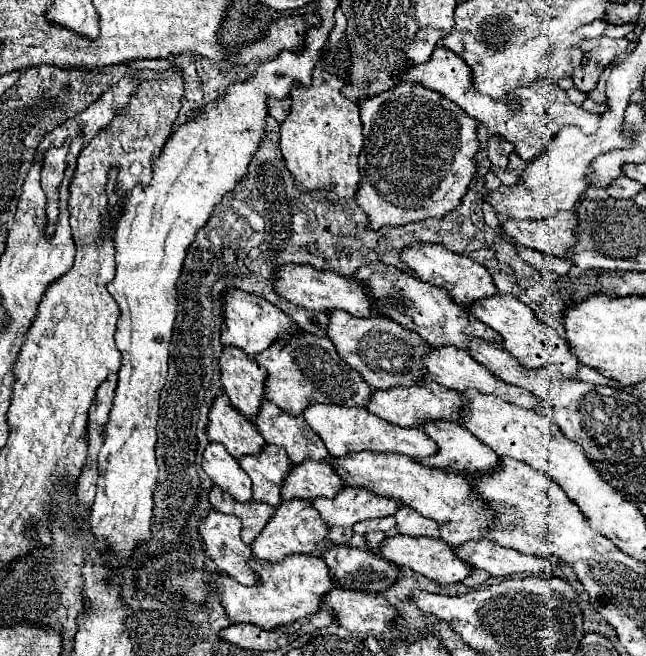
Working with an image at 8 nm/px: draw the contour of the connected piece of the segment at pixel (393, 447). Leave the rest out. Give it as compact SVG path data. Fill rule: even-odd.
M312 404L304 410L304 418L310 424L310 428L314 432L318 432L318 436L326 444L330 456L334 456L334 458L364 452L364 450L396 452L396 454L408 454L412 458L434 456L438 452L436 442L432 438L428 438L422 430L392 426L390 422L384 422L382 418L370 414L366 408L348 408L348 406L336 406L336 404Z

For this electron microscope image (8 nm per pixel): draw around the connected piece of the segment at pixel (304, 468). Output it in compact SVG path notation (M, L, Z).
M306 460L302 464L296 464L284 484L282 484L282 500L292 498L334 498L344 488L344 480L332 470L332 464L328 460L314 462Z

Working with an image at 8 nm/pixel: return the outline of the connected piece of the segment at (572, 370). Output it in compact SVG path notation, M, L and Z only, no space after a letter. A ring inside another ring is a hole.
M496 294L484 300L478 300L472 304L470 312L484 322L486 326L494 328L502 340L504 340L504 350L508 350L524 368L542 368L548 364L560 366L560 372L564 378L572 378L576 380L576 372L578 372L578 358L570 352L570 348L566 346L564 338L560 338L552 328L544 326L534 312L522 304L518 298L508 296L508 294Z

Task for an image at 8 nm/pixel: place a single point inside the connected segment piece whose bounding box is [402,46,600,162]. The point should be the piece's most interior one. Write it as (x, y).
(544, 107)

